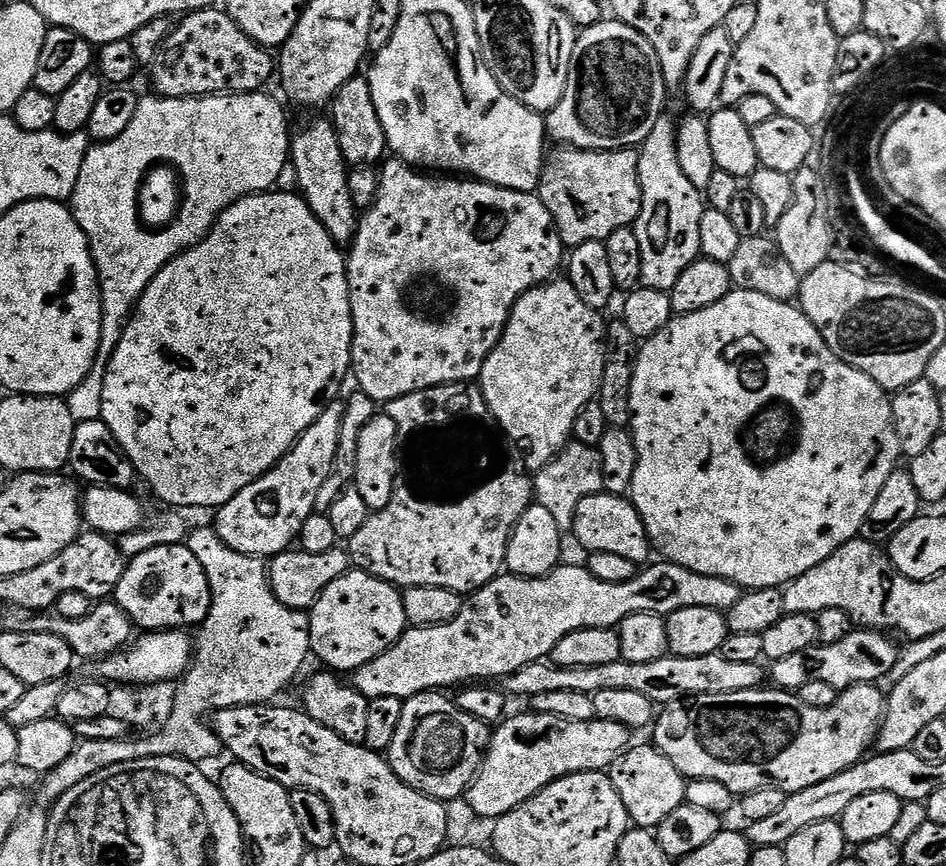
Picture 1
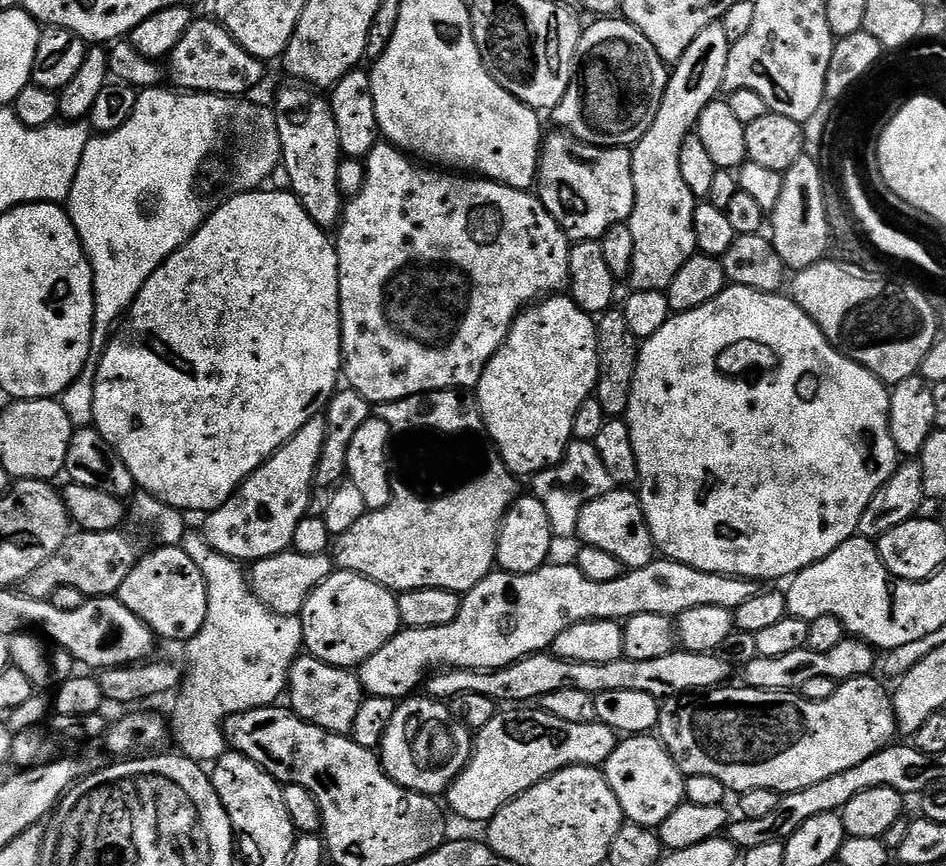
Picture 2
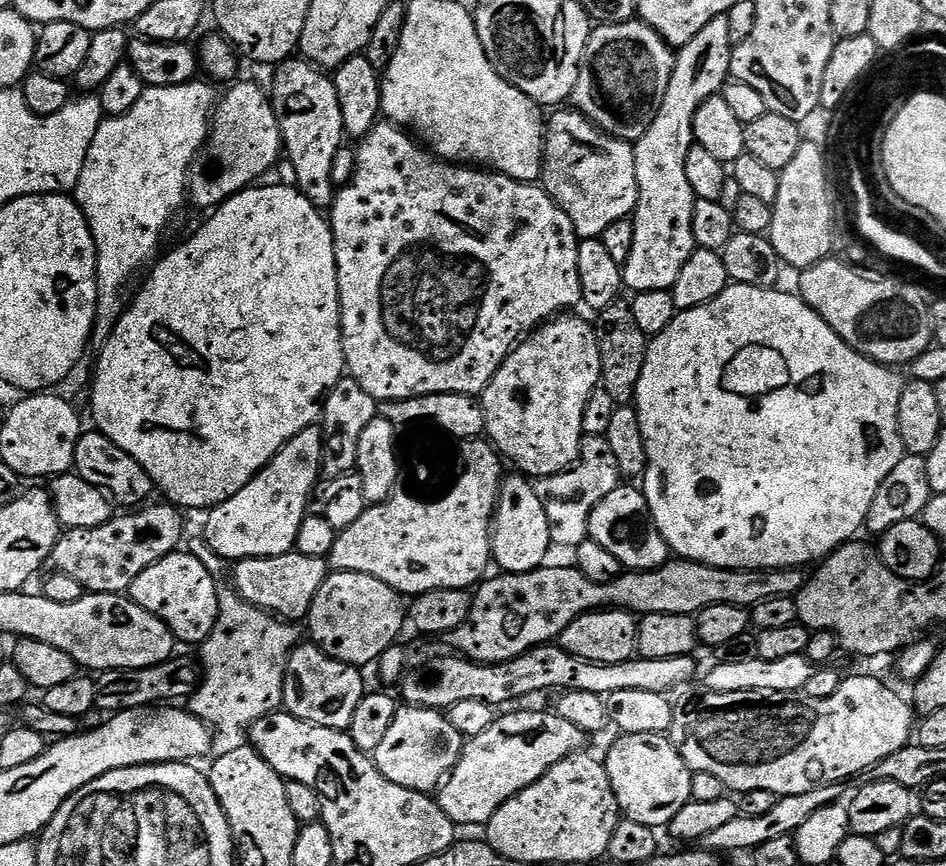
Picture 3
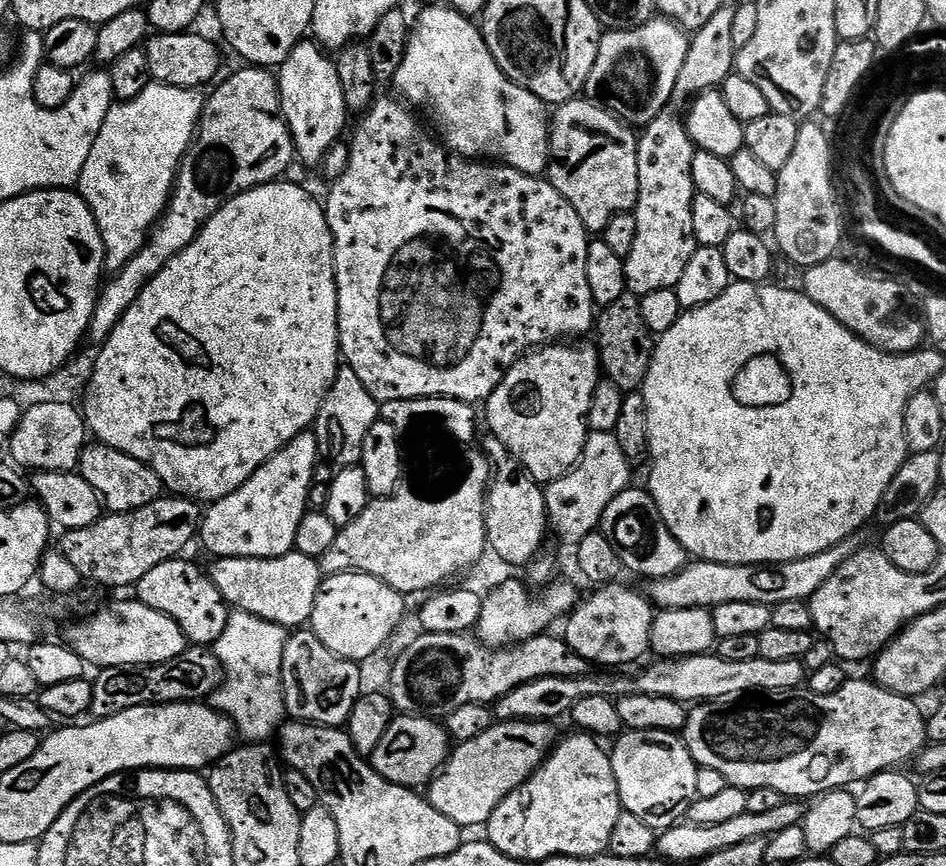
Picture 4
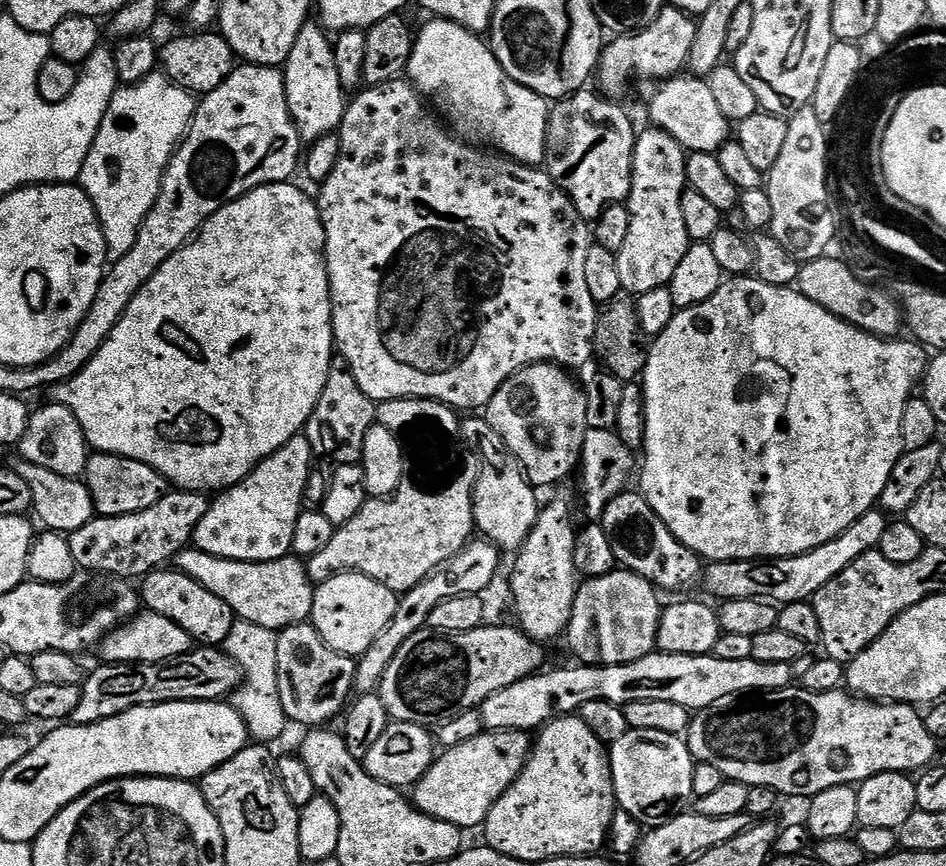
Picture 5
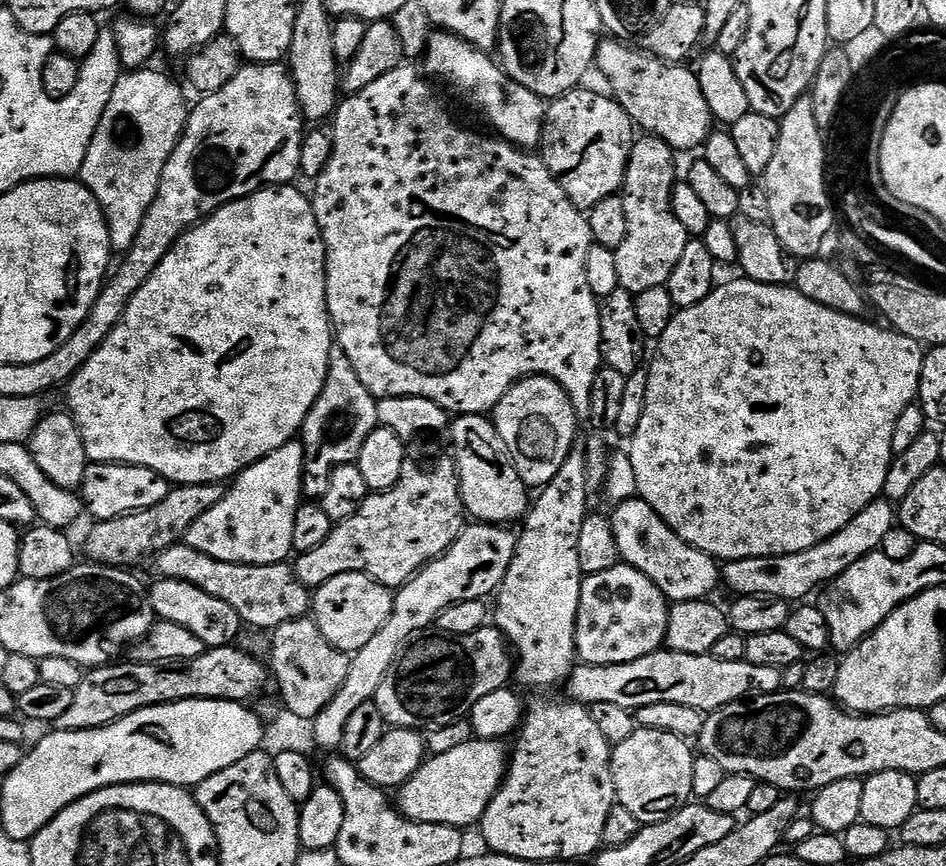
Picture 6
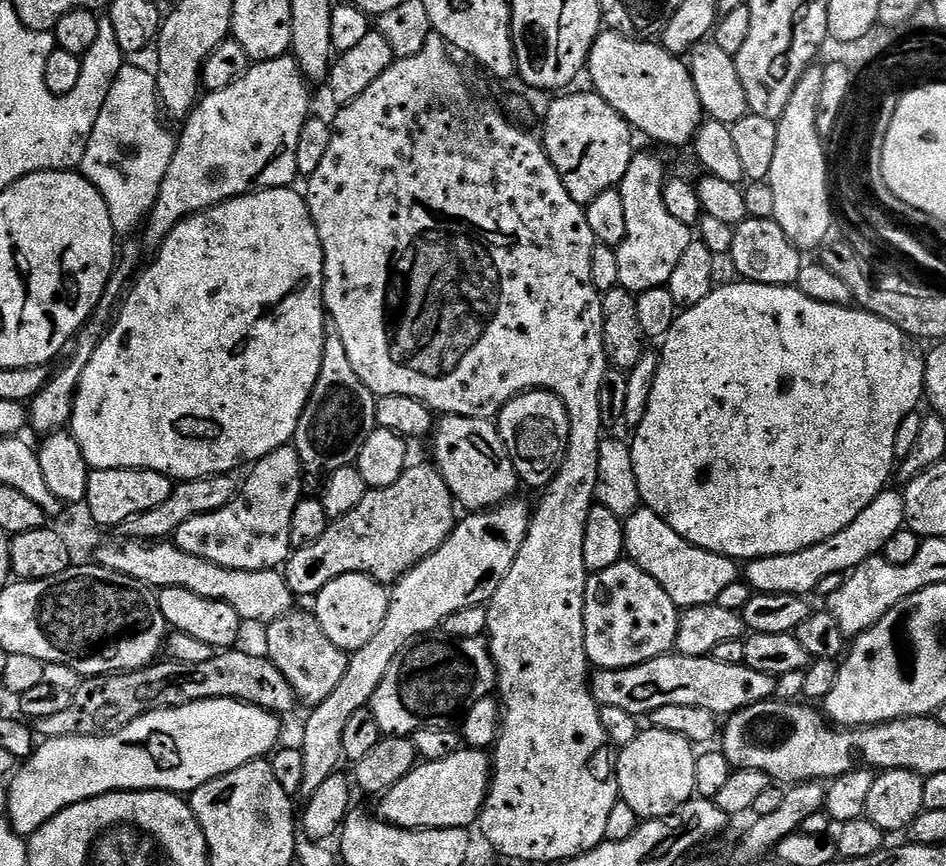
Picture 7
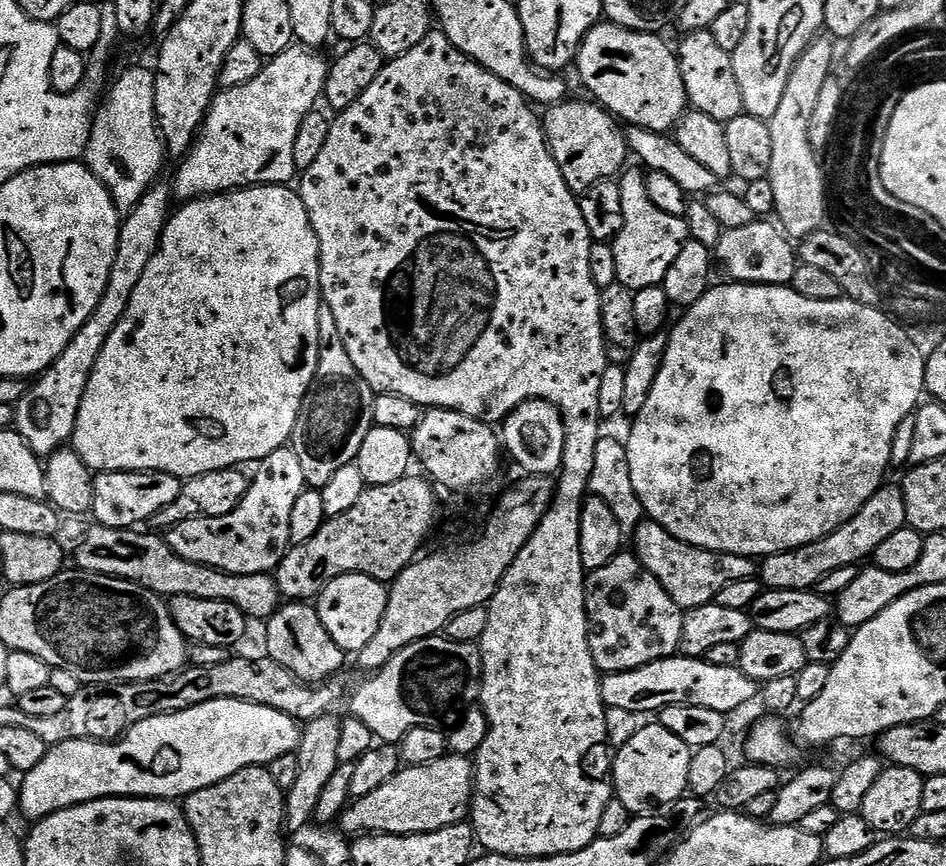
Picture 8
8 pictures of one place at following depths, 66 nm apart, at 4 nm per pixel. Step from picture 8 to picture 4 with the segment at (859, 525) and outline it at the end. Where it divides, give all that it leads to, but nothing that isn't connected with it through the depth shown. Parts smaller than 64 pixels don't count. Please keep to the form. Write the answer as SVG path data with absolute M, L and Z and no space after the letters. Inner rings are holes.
M859 535L849 536L842 543L822 554L810 558L798 558L785 564L719 564L709 560L693 559L685 564L678 574L670 574L661 580L653 580L646 588L647 599L660 610L686 610L687 608L713 609L722 606L722 602L758 602L773 605L778 602L809 601L813 594L842 564L842 562L859 552L862 541Z

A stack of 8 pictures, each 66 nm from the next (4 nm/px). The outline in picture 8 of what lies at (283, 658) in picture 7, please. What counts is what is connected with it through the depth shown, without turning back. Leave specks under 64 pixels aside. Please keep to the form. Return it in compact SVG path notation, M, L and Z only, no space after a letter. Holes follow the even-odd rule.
M284 602L274 615L263 625L264 644L268 647L267 659L278 662L278 666L286 666L290 674L294 674L303 684L317 685L331 681L344 668L346 653L340 649L338 642L330 638L326 626L322 626L322 618L318 618L315 607L308 602Z

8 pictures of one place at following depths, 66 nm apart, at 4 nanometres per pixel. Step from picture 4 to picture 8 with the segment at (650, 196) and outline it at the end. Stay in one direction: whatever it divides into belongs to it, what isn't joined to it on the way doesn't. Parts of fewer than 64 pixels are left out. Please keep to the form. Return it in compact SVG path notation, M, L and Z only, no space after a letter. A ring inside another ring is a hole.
M629 167L618 180L622 190L624 221L622 230L615 240L611 241L611 245L614 250L614 262L618 265L619 284L637 293L663 285L670 265L677 260L682 246L690 237L687 219L662 214L662 210L658 210L658 206L654 206L654 202L650 200L650 190L646 188L647 175L639 167L631 168Z

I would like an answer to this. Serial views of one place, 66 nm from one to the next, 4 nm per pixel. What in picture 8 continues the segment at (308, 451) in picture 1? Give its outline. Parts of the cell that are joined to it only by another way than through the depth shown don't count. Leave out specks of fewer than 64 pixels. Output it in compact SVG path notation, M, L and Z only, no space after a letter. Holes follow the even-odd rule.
M285 446L274 450L274 454L259 461L255 468L256 476L254 472L250 490L246 490L246 498L242 498L238 510L222 514L222 518L195 516L167 529L166 539L174 554L239 576L271 573L279 568L281 558L292 544L290 514L294 511L294 502L298 502L298 494L306 490L302 466L298 463L298 454L294 454L291 446Z

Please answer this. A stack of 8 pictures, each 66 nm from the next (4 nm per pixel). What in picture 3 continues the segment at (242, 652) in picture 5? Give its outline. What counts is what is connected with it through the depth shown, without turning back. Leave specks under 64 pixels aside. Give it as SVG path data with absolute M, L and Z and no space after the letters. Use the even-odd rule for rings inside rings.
M219 587L217 592L218 622L200 646L198 659L202 665L202 683L190 697L192 715L212 730L213 757L245 747L254 722L283 705L286 666L300 640L293 623L245 602L231 587Z

